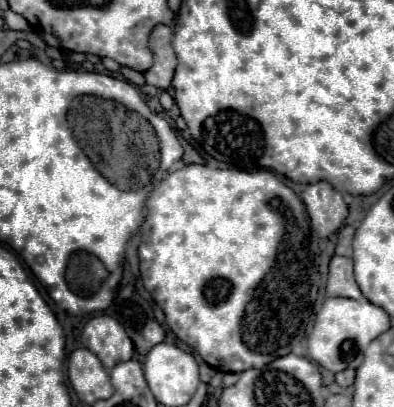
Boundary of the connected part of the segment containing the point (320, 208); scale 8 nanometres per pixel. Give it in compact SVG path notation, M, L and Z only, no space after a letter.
M319 181L307 185L301 193L301 199L305 201L311 227L319 237L329 237L343 225L347 217L347 205L331 183Z

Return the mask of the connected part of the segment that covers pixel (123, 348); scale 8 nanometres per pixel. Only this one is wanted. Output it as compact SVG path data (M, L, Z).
M97 315L89 319L81 333L81 343L91 349L99 361L103 361L107 371L133 357L133 341L127 337L123 325L119 325L111 315Z

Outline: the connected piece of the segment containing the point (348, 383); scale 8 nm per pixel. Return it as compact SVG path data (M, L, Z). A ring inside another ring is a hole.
M345 369L343 373L337 373L337 375L335 375L335 381L337 381L337 385L339 385L341 389L349 389L349 387L353 387L353 383L355 383L355 371L353 371L353 369Z

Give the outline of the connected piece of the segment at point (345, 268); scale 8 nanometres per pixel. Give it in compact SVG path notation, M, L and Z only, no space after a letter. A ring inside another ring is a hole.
M335 255L329 263L329 279L327 279L327 295L329 297L351 297L361 301L363 293L353 277L353 259Z

